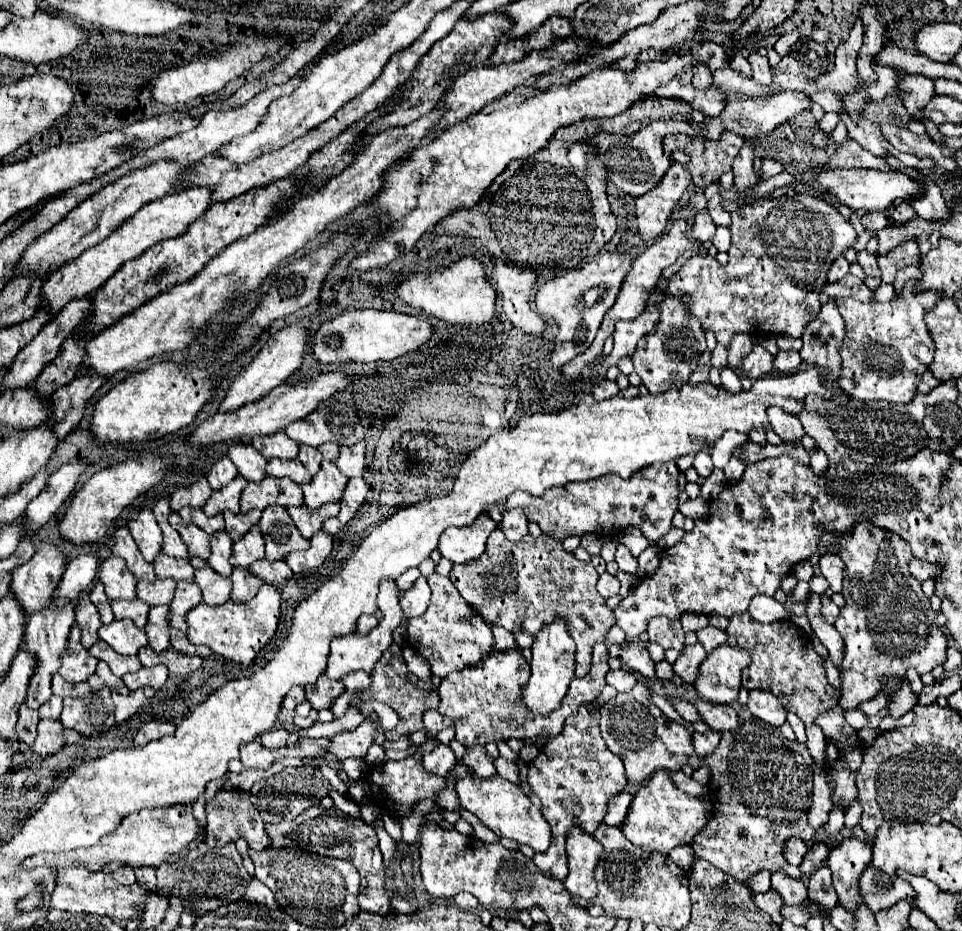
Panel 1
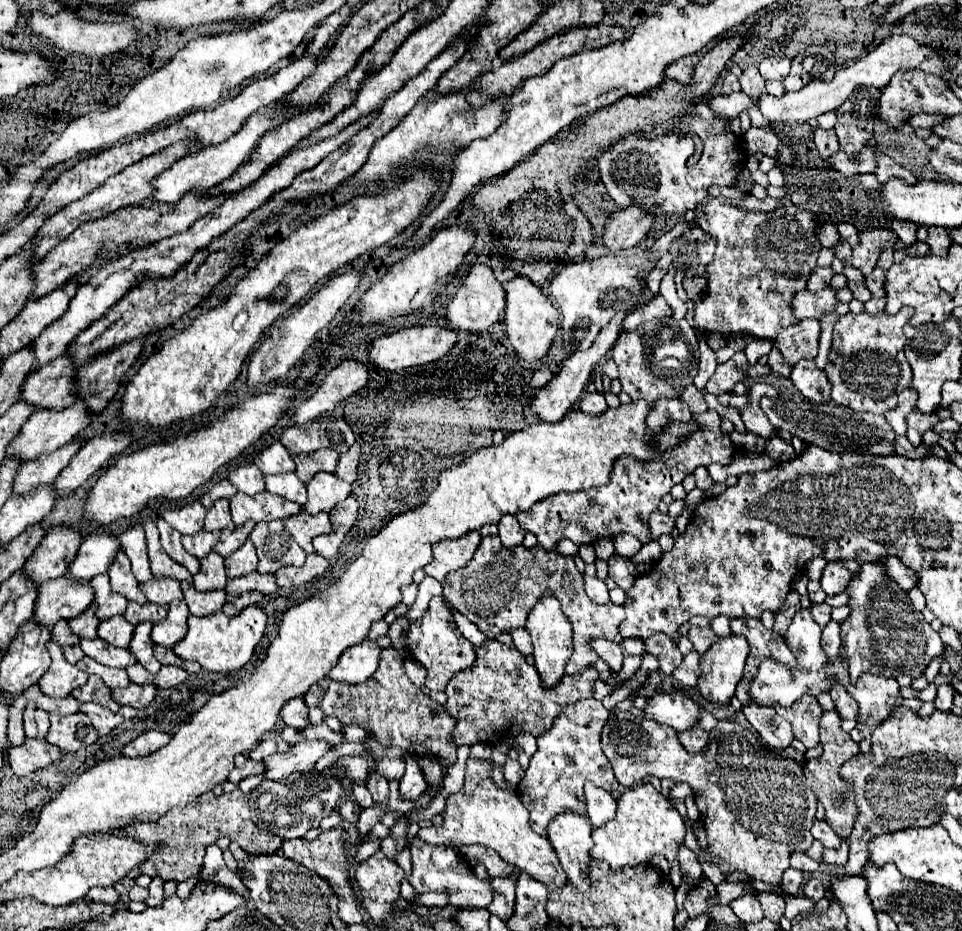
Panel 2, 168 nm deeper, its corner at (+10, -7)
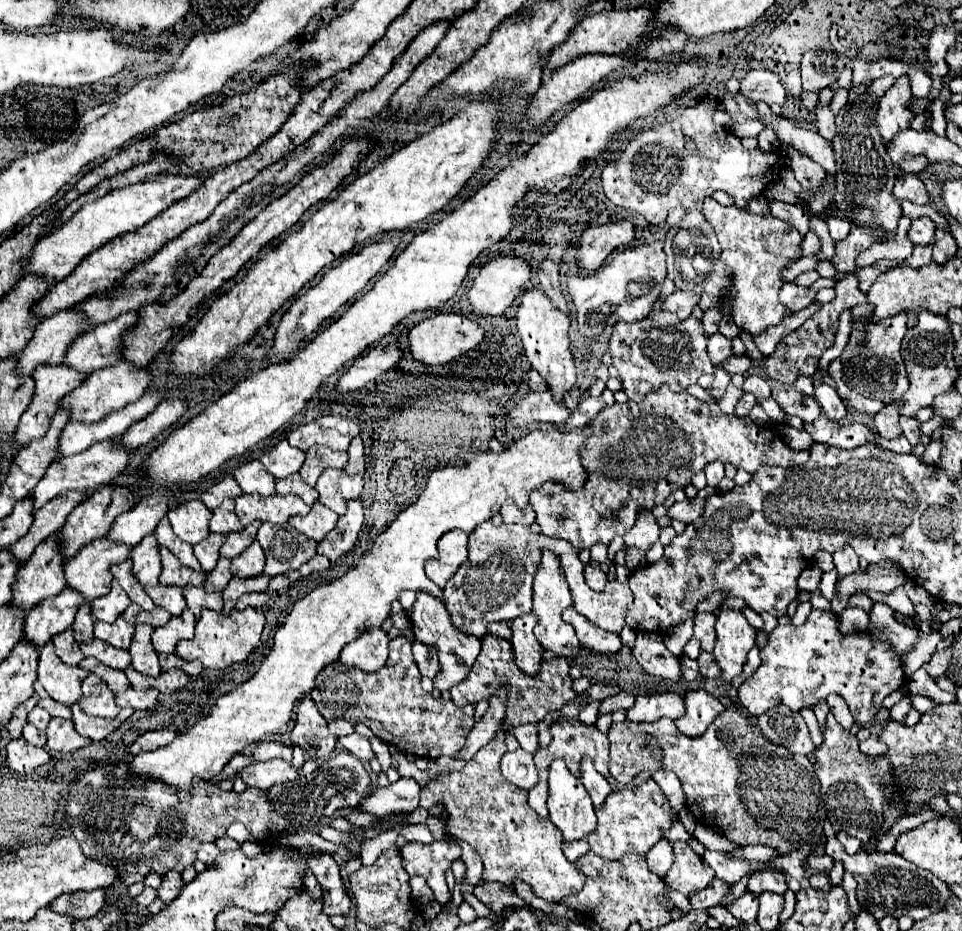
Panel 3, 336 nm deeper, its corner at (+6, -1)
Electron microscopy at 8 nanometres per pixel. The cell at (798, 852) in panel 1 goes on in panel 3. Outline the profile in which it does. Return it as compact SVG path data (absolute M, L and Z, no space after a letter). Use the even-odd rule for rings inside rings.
M811 854L807 858L807 864L811 870L817 870L817 872L829 872L833 868L833 858L827 856L827 854Z

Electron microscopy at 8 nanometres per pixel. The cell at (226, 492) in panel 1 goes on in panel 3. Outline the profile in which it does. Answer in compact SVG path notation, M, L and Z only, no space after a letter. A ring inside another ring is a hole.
M225 498L223 504L213 510L213 518L211 518L209 530L211 532L219 532L219 534L229 534L229 532L243 530L243 524L235 518L233 508L235 508L235 500L233 498Z

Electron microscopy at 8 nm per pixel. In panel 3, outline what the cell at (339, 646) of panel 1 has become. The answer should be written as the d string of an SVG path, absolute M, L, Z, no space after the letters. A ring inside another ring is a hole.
M381 628L365 630L357 642L351 642L341 652L341 664L347 668L359 668L363 672L377 672L387 660L389 638Z

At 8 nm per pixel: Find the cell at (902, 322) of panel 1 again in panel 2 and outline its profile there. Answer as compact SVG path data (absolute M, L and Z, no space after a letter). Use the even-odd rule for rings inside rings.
M901 308L895 316L847 312L839 318L833 330L833 348L825 374L833 386L831 398L835 404L857 410L885 414L897 406L901 390L911 386L911 366L903 354L905 334L903 326L913 316L913 308Z

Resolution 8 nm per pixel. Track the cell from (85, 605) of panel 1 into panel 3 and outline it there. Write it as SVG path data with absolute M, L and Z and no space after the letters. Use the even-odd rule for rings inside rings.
M65 630L57 636L53 636L53 642L55 642L55 650L57 650L57 656L67 662L67 664L79 664L83 660L83 652L79 648L79 644L75 642L73 638L73 630Z

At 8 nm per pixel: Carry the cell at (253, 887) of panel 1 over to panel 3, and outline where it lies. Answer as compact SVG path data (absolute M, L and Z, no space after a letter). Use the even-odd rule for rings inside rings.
M215 842L201 844L201 846L199 846L199 850L197 850L197 858L199 858L205 866L213 866L219 854L221 854L221 850L217 848L217 844L215 844Z

